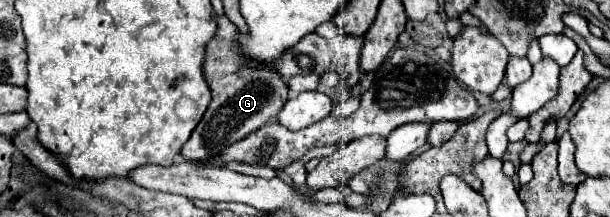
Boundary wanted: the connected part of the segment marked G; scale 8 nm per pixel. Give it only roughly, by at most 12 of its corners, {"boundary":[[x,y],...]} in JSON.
{"boundary":[[218,17],[212,103],[182,155],[204,161],[276,119],[288,83],[242,53]]}

